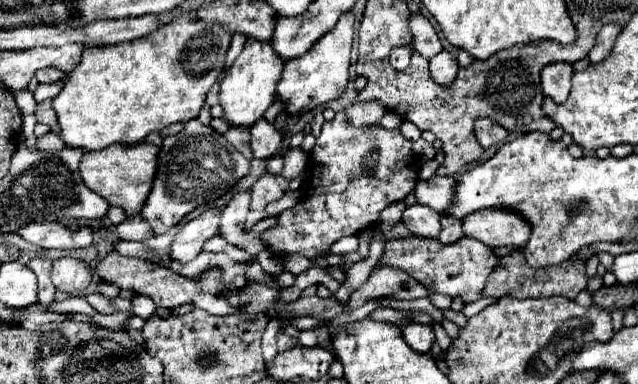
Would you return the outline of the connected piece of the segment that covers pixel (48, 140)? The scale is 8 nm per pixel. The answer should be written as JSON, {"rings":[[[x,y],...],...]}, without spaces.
{"rings":[[[46,132],[44,136],[38,138],[38,150],[62,150],[64,148],[64,142],[58,134],[54,132]]]}

